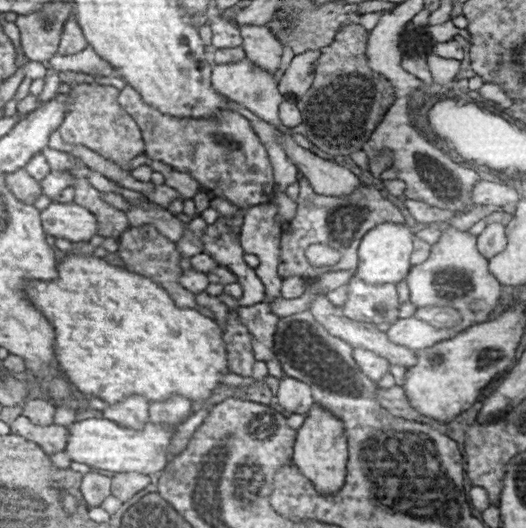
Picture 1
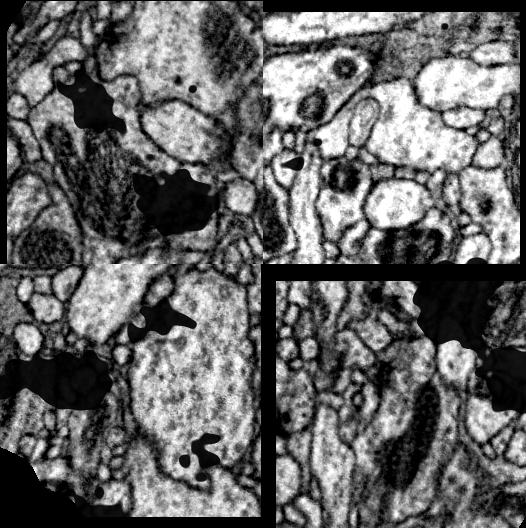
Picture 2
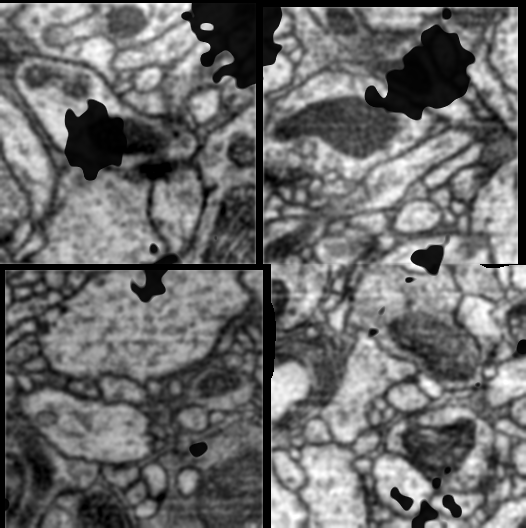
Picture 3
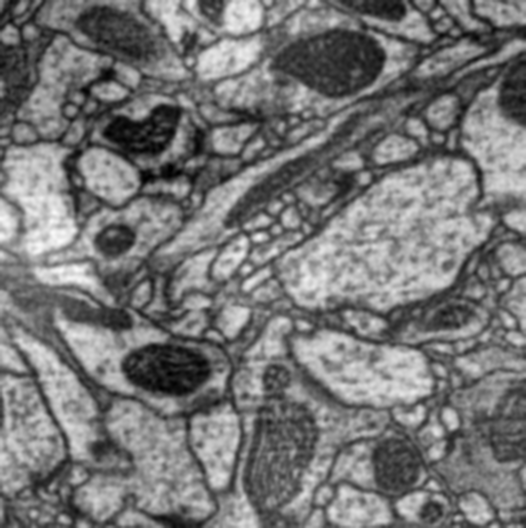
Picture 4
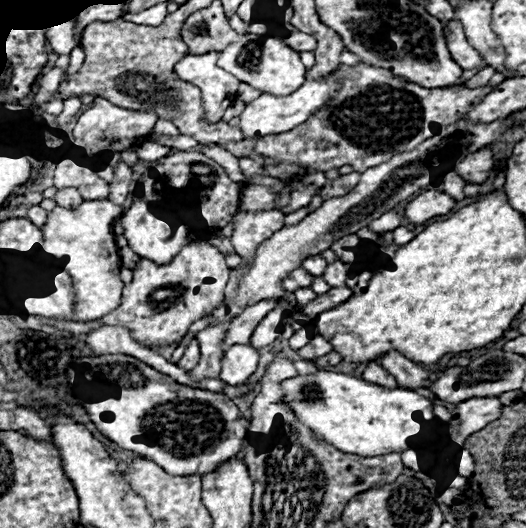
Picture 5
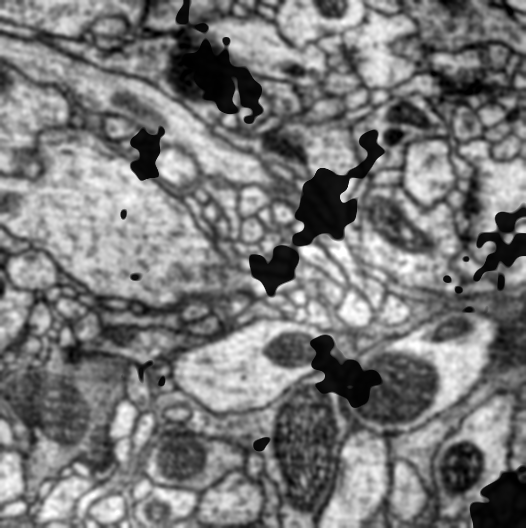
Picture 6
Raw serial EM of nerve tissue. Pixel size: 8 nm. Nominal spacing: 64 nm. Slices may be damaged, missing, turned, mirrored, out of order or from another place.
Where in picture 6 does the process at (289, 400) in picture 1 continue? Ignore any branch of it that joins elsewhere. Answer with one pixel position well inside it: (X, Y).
(354, 312)

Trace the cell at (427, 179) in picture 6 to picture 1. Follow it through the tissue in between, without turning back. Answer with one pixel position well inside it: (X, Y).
(384, 253)

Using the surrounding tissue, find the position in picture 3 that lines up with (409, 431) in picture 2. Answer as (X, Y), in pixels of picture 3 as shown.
(320, 131)

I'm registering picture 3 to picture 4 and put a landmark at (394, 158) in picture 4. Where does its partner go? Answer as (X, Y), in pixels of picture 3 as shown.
(410, 225)

